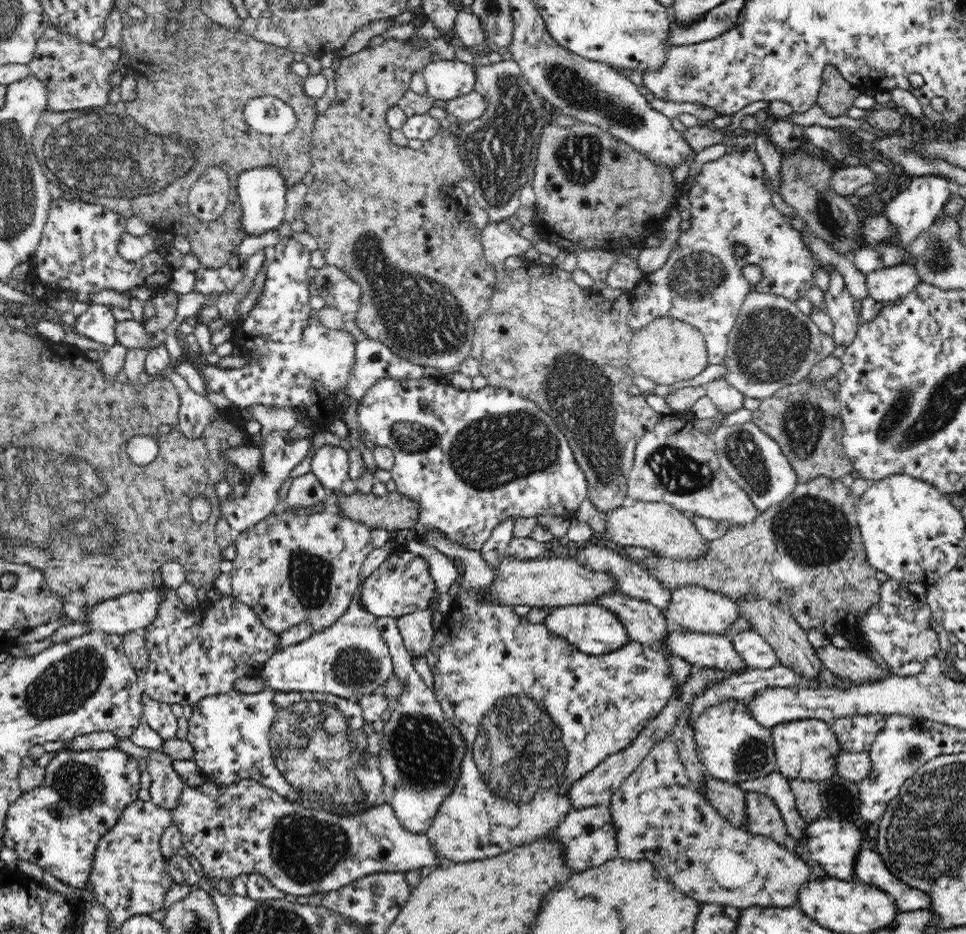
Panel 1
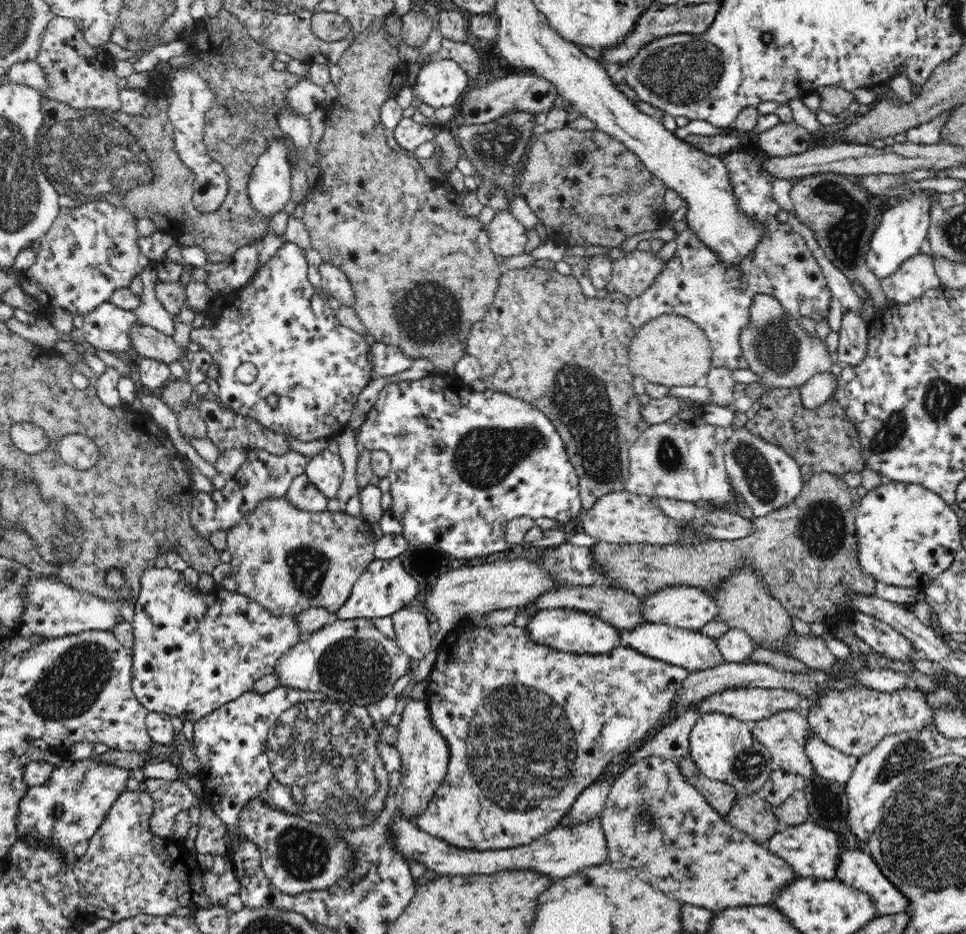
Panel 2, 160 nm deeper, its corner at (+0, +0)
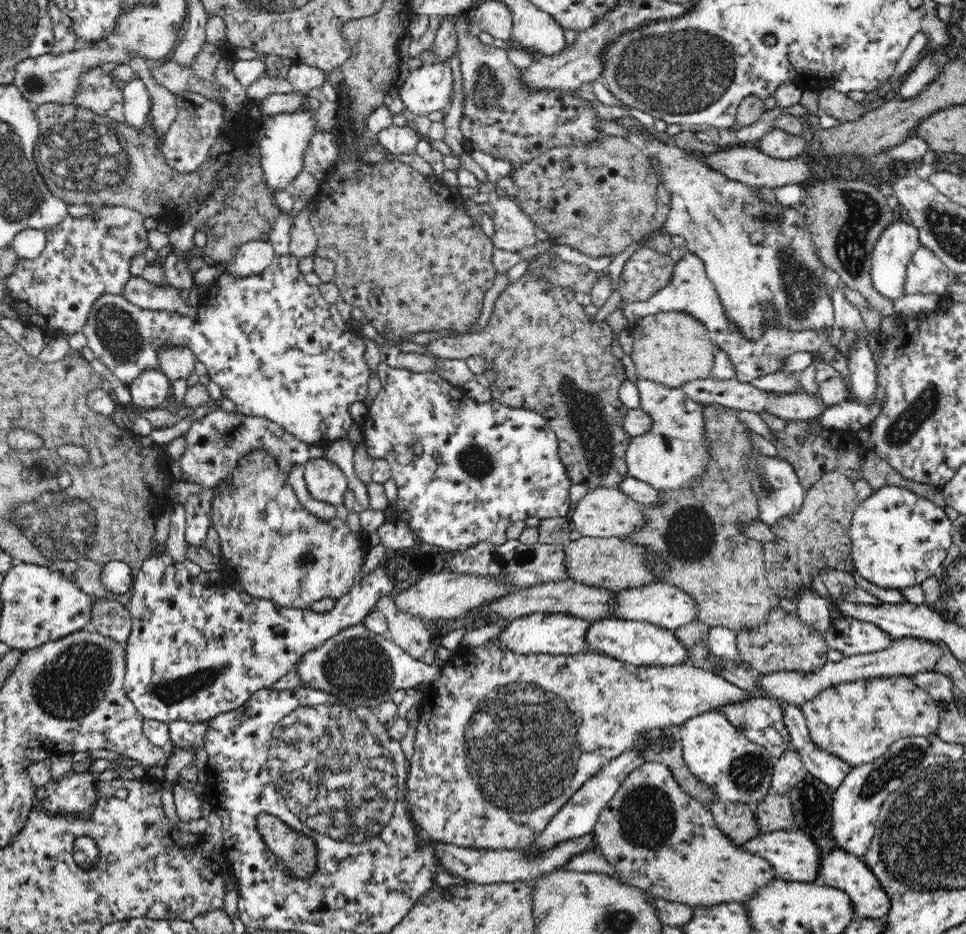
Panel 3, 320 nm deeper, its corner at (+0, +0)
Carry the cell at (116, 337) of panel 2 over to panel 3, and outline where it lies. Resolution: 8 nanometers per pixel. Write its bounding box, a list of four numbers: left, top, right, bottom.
[81,255,371,446]

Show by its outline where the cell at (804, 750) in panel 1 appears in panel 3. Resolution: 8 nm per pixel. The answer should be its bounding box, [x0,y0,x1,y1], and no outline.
[714,697,790,759]

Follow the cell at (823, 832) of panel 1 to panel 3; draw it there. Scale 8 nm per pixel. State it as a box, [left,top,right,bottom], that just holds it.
[740,828,822,882]

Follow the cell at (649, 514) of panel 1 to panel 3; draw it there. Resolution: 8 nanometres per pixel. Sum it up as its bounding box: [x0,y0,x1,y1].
[571,487,644,538]

